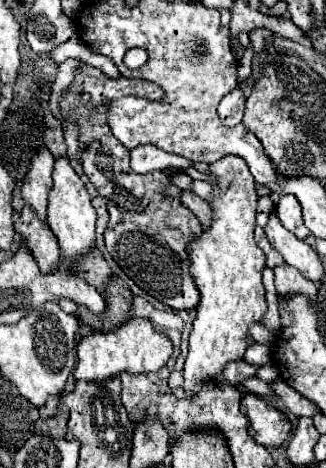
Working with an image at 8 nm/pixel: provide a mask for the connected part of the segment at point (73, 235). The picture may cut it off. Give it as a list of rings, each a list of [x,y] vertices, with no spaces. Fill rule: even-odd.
[[[67,154],[55,158],[53,164],[53,188],[49,192],[49,204],[47,204],[47,224],[53,230],[53,234],[59,240],[59,248],[63,256],[69,256],[77,260],[81,254],[87,254],[89,248],[95,246],[95,208],[91,206],[91,196],[85,190],[85,184],[75,174],[75,170],[69,164]]]

